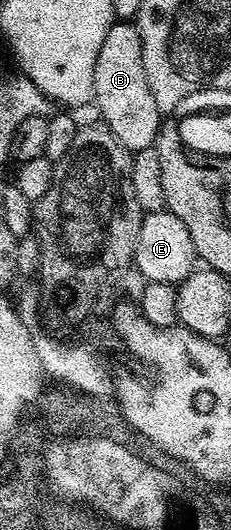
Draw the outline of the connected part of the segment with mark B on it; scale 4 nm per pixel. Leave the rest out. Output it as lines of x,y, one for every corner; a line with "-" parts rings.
115,22
107,30
107,38
103,38
103,46
99,46
99,58
95,58
93,100
101,111
100,119
128,152
135,153
156,145
163,114
159,106
155,106
151,86
147,86
147,74
143,70
143,42
136,23

